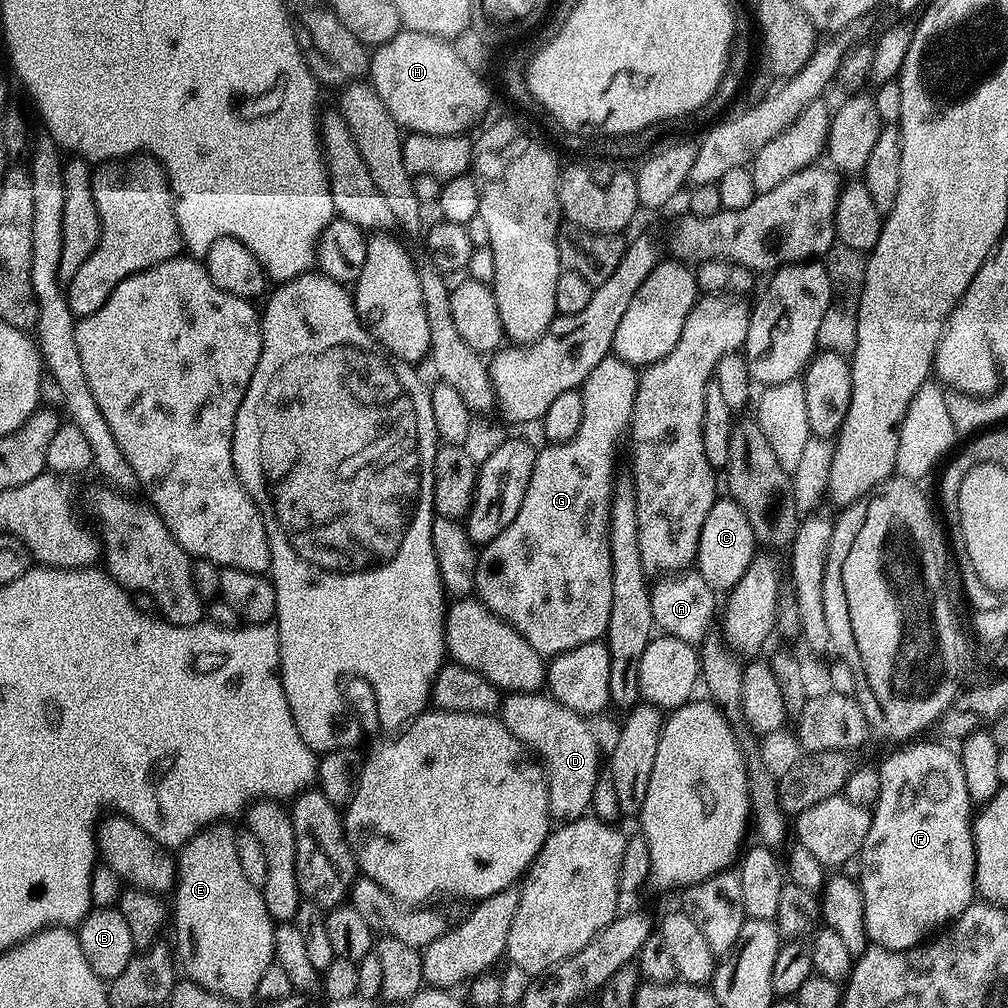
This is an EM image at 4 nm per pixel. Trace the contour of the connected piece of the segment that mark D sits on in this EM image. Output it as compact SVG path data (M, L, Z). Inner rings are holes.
M514 692L503 697L498 718L537 757L542 758L543 767L548 778L548 814L553 821L567 822L578 820L589 811L588 803L596 792L596 779L602 776L602 752L596 745L596 736L585 717L579 716L574 710L562 706L553 700L551 695L535 692Z

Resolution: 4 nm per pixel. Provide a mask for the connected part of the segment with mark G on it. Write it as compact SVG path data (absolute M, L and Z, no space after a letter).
M609 354L590 370L579 389L582 398L582 426L565 444L548 444L536 454L530 486L514 522L479 549L476 561L475 595L479 601L518 632L545 658L574 650L591 640L601 639L610 622L610 542L608 508L616 472L616 443L629 435L638 394L637 369Z

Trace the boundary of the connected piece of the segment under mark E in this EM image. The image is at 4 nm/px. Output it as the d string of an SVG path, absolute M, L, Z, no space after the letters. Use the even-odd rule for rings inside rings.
M228 822L218 824L209 824L194 838L190 838L184 843L184 847L179 849L178 859L176 860L176 887L174 897L176 896L176 908L174 904L174 928L176 924L176 944L175 951L178 953L179 963L186 971L187 979L193 980L196 984L201 984L206 990L214 990L214 994L222 994L226 998L235 1000L251 1001L256 996L258 982L262 979L262 973L266 966L274 963L274 921L272 916L266 910L263 891L250 884L249 879L245 877L242 871L241 863L238 862L238 846L236 845L237 829L232 829L233 825Z

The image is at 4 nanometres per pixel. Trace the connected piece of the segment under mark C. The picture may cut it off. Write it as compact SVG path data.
M720 498L714 506L710 506L710 514L706 514L706 522L702 522L702 538L696 551L695 571L717 594L731 592L733 586L746 574L746 566L750 566L752 557L757 555L756 535L742 510L730 498Z

